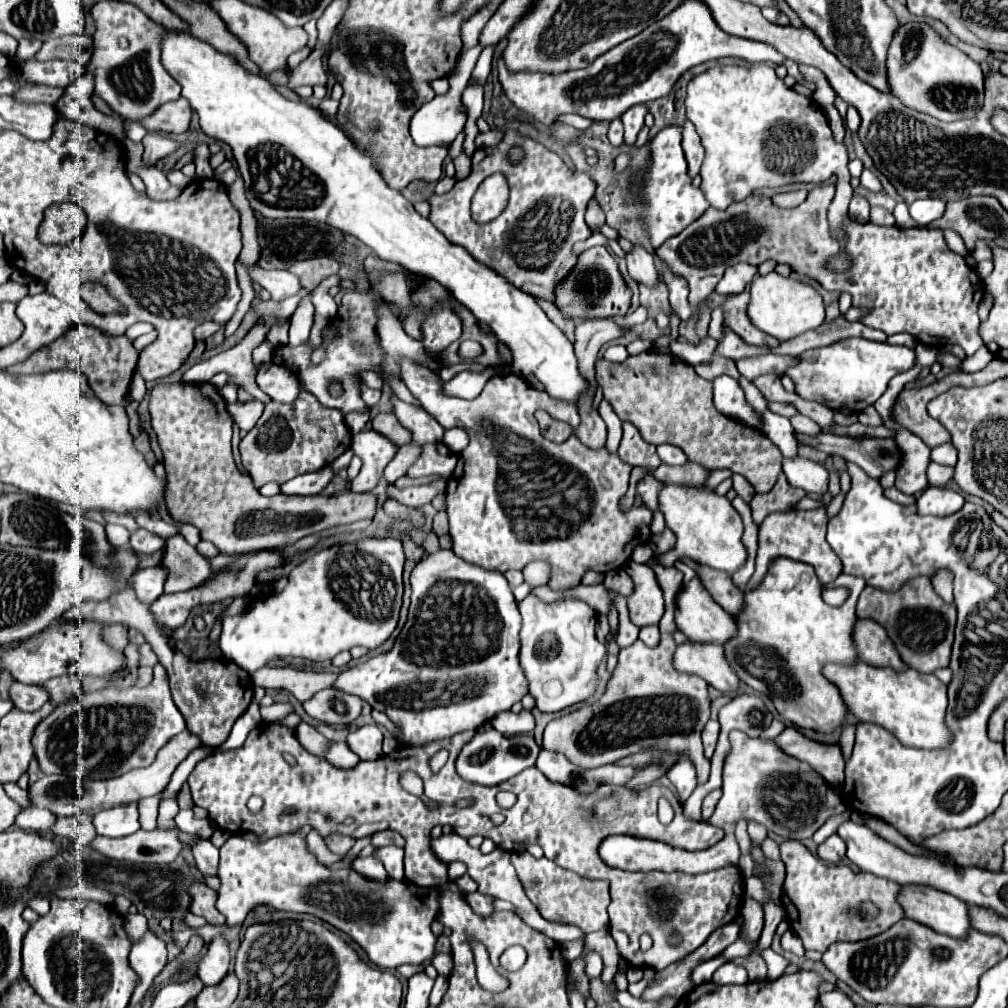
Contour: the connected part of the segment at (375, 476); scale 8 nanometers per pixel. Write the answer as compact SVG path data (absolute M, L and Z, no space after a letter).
M362 430L352 436L352 452L362 458L362 470L352 480L352 492L368 492L382 478L388 462L398 454L398 446L392 440L386 440L380 432Z

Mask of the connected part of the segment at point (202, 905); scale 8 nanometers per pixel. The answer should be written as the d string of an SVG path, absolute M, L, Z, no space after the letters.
M194 884L188 889L188 893L192 894L190 912L202 916L209 924L224 924L224 916L216 910L217 892L208 888L206 884Z

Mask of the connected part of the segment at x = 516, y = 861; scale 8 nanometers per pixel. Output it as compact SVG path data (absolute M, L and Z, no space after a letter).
M526 850L518 852L518 854L512 854L510 860L516 866L516 874L518 874L518 880L524 886L526 896L530 898L530 902L538 908L538 912L546 920L574 924L586 934L594 932L594 930L608 928L608 912L606 912L606 906L610 902L608 882L582 878L582 876L570 872L570 870L560 868L558 864L554 864L548 858L536 860Z

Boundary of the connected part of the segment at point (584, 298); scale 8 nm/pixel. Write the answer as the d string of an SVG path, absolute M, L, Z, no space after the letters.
M594 246L580 254L580 262L584 260L584 268L580 264L554 288L554 304L562 312L566 320L594 320L594 318L610 318L610 316L624 316L630 308L632 292L626 288L622 274L614 256L606 250L606 246Z

